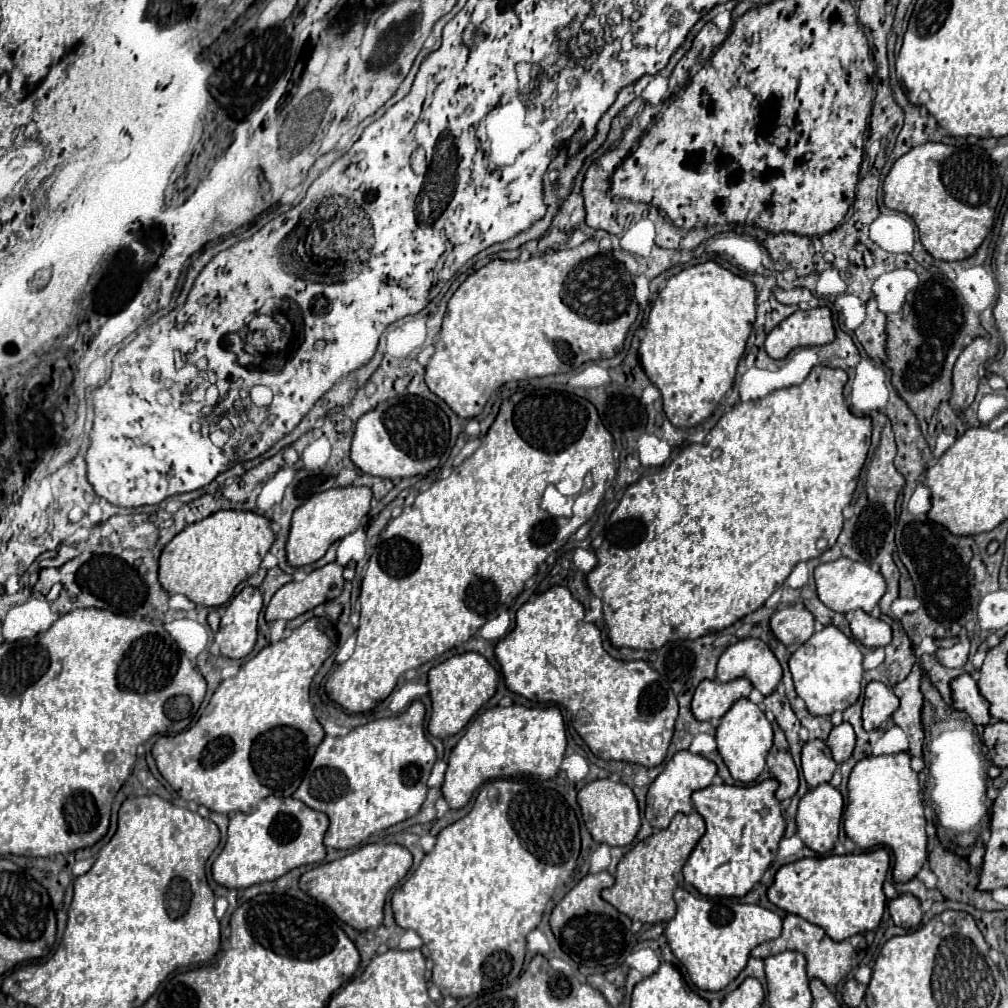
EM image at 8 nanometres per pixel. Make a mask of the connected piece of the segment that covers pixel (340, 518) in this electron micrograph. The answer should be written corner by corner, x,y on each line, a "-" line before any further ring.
366,486
330,488
326,492
314,494
308,502
296,508
292,516
292,528
286,544
288,562
292,566
306,566
320,560
330,548
330,544
360,528
362,518
370,512
370,502
372,502
372,490

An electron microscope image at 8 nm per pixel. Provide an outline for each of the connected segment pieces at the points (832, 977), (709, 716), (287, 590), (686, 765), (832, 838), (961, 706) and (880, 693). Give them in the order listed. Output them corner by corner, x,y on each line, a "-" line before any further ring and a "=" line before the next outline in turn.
788,914
784,918
784,930
780,934
780,938
776,940
770,940
770,942
764,942
760,946
756,946
752,950
752,958
768,958
772,954
780,954
780,952
786,952
786,950
796,950
796,952
802,952
806,956
806,970
808,970
808,978
818,978
822,980
826,986
834,986
838,984
848,972
852,972
862,956
864,956
864,950
866,950
866,940
862,934
856,934
848,940
842,940
842,942
834,942
826,936
826,932
816,926
816,924
810,924
808,920
796,916
796,914
=
738,678
732,682
714,682
702,680
692,698
692,714
700,722
720,720
734,702
740,698
748,698
752,684
746,678
=
336,562
310,572
302,582
288,582
270,600
266,620
292,620
318,604
334,600
344,588
344,566
=
688,750
676,752
674,758
666,764
664,772
650,784
648,802
646,802
646,820
656,830
664,830
664,828
668,828
674,814
678,814
678,812
690,814
692,812
692,800
690,800
692,792
710,786
714,776
716,776
716,764
710,762
708,758
704,758
700,754
692,754
=
820,784
812,788
798,804
796,834
810,850
822,856
828,854
838,840
842,810
844,800
834,786
=
962,674
956,680
952,680
952,696
954,696
954,704
958,710
964,710
970,714
970,718
974,720
976,726
986,726
992,716
988,712
990,704
988,700
980,694
978,686
974,686
974,678
970,674
=
870,682
864,690
864,708
862,708
864,730
880,728
880,724
894,714
898,704
900,702
896,694
886,684

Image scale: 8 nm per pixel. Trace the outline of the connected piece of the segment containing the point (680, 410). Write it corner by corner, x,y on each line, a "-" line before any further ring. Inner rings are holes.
708,260
674,274
664,290
658,292
652,304
646,338
640,344
640,364
654,386
660,388
664,400
664,412
668,420
678,428
692,428
706,420
722,396
732,388
736,366
746,350
746,340
750,336
752,324
756,320
756,288
750,280
732,274
730,270

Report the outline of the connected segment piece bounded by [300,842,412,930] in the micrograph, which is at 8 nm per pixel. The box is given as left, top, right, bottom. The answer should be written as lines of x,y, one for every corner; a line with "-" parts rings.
383,842
366,844
344,858
320,864
304,872
300,878
300,888
316,900
324,902
328,908
332,908
332,912
352,928
368,930
382,924
386,896
392,886
406,876
410,866
412,854
404,846

